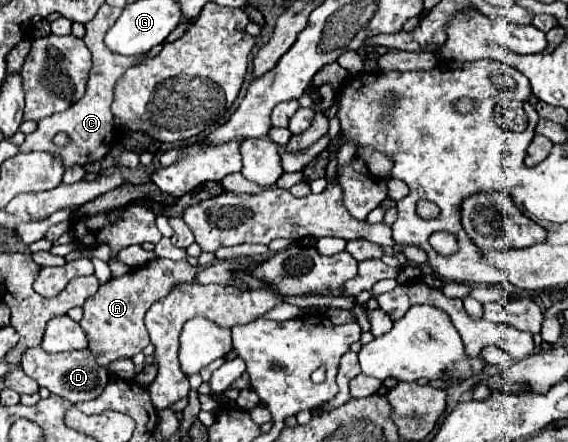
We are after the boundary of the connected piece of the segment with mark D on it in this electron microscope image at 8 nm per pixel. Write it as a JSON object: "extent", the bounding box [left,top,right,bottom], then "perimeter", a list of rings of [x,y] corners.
{"extent":[22,347,110,403],"perimeter":[[[34,347],[22,355],[22,369],[28,377],[38,381],[40,387],[46,387],[50,393],[60,395],[72,403],[96,399],[110,381],[108,369],[96,363],[90,349],[80,349],[70,353],[46,353],[42,347]]]}

